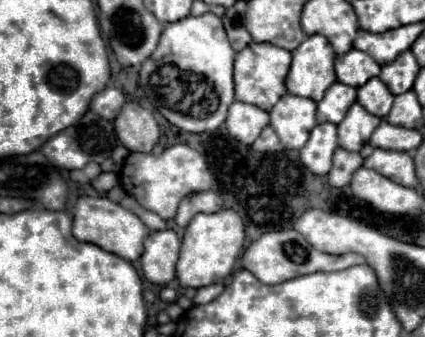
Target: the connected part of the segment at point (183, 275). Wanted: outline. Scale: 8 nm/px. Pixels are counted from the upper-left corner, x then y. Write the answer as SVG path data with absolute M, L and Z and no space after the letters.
M222 209L218 213L198 213L186 227L180 247L180 259L176 265L176 277L184 287L206 287L210 283L224 281L236 259L244 249L244 221L234 209Z

